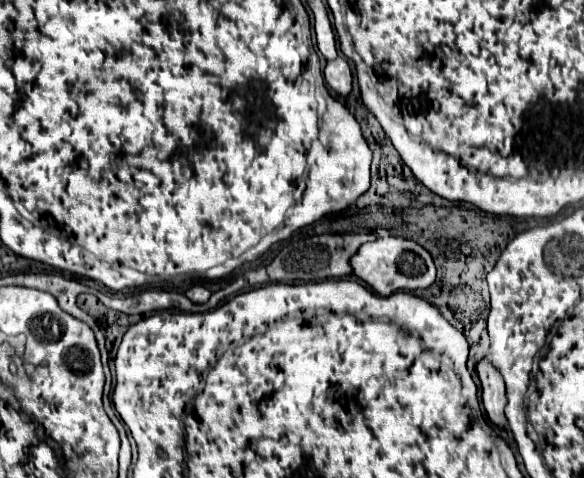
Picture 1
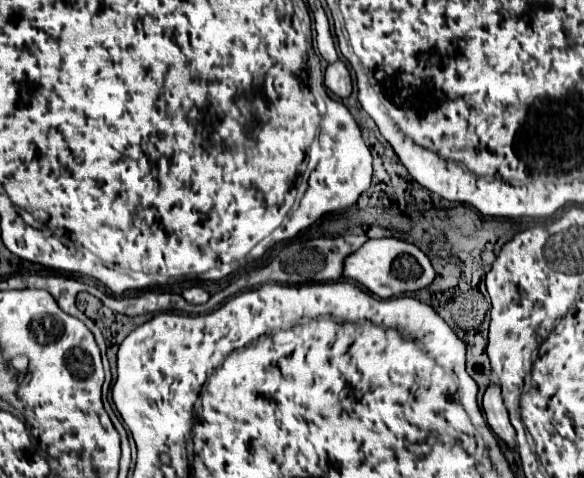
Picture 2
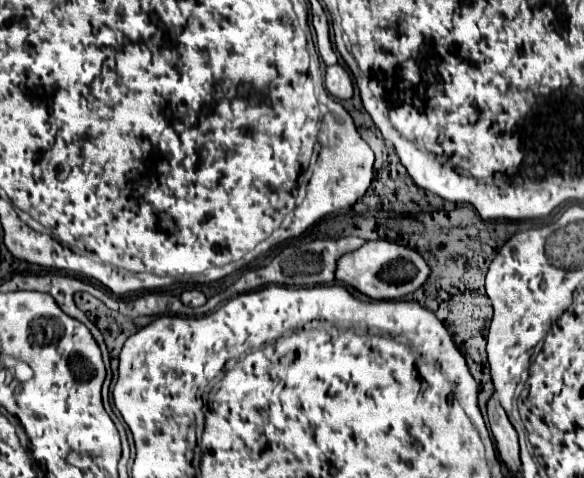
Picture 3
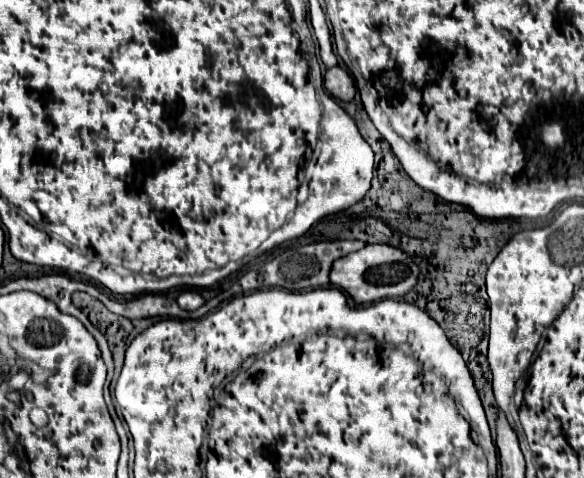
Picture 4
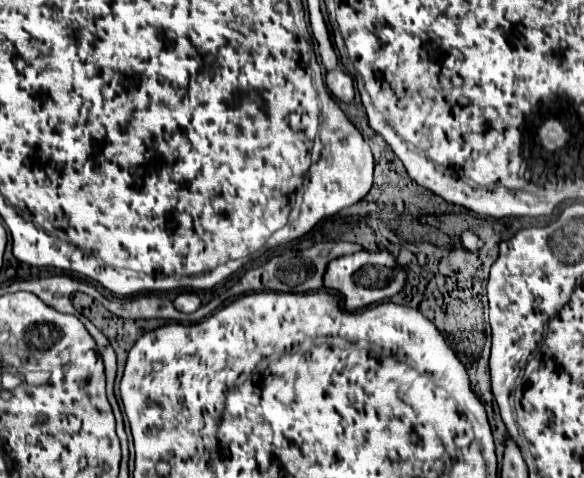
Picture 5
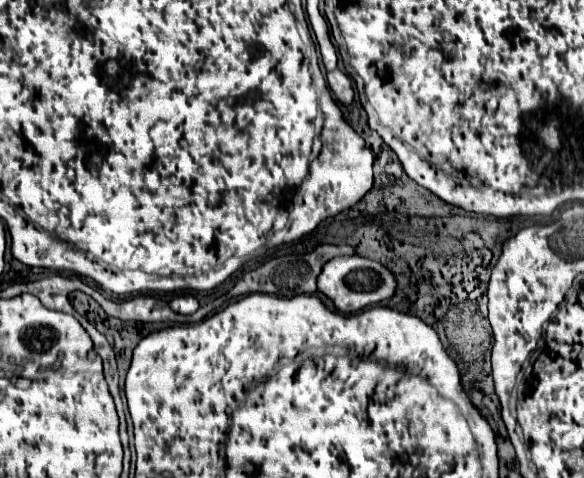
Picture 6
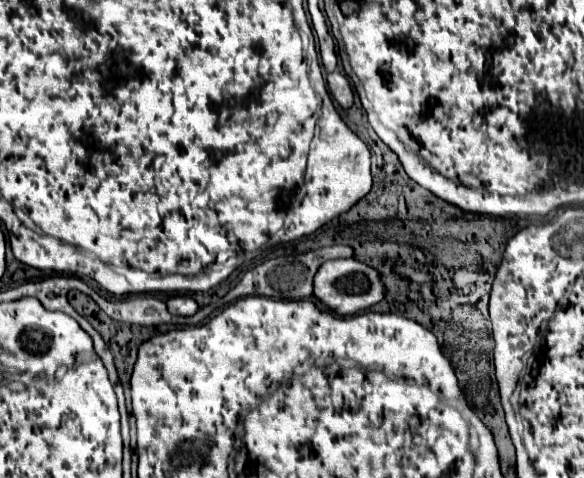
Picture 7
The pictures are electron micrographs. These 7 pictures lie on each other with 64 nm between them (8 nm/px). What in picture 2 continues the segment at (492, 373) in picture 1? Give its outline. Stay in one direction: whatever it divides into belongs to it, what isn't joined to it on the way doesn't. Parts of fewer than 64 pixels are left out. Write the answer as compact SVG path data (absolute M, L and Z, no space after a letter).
M496 384L488 386L488 390L484 394L482 408L484 408L484 414L486 414L488 426L498 436L498 440L504 442L506 448L514 450L516 448L516 430L512 430L506 406L504 406L502 396L500 396L500 388Z

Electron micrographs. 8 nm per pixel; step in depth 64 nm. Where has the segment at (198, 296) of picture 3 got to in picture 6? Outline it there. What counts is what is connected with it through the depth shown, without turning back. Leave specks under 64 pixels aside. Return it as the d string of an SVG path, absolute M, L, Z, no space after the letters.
M184 294L184 296L176 296L172 302L170 302L170 308L174 312L180 312L180 314L194 314L198 310L198 300L190 294Z

